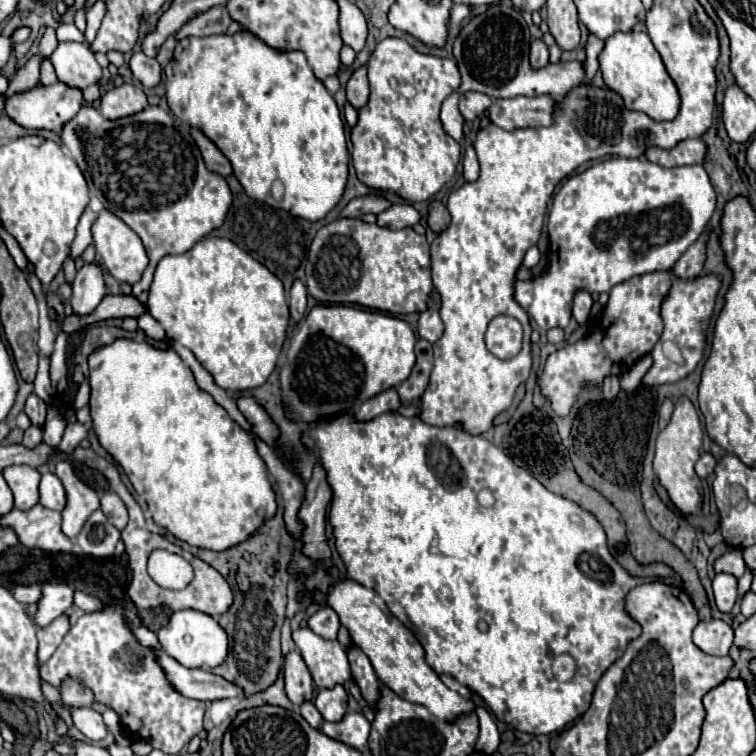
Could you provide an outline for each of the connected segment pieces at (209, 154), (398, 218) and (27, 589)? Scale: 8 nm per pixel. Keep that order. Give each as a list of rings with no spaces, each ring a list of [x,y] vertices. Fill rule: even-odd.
[[[191,129],[191,135],[193,135],[193,139],[195,139],[195,143],[203,155],[207,169],[213,173],[219,173],[223,177],[231,175],[231,163],[225,159],[225,155],[199,129]]]
[[[391,205],[377,215],[377,225],[385,229],[403,229],[419,223],[419,213],[411,205]]]
[[[19,585],[13,589],[13,597],[23,603],[23,605],[31,605],[31,603],[39,603],[41,601],[41,585]]]

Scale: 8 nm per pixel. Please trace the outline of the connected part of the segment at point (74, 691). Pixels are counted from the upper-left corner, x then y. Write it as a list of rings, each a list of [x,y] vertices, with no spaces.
[[[65,677],[57,687],[61,701],[65,707],[91,707],[93,705],[93,691],[85,687],[81,681]]]

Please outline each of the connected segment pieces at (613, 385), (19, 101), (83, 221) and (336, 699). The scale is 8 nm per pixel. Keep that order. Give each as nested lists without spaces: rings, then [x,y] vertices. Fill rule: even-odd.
[[[607,375],[603,379],[603,395],[605,395],[605,399],[611,401],[611,399],[617,397],[617,393],[619,393],[619,377],[617,375]]]
[[[55,83],[49,87],[35,87],[25,93],[13,93],[5,99],[5,113],[11,121],[15,121],[19,127],[25,129],[49,129],[55,133],[61,133],[65,123],[69,123],[83,105],[81,91],[75,91],[63,83]]]
[[[89,207],[83,211],[83,215],[81,215],[81,219],[79,219],[79,225],[77,225],[77,237],[75,237],[75,241],[73,241],[73,245],[71,245],[71,255],[73,255],[73,259],[77,259],[89,245],[91,245],[91,225],[93,225],[93,221],[97,219],[97,211],[91,211]]]
[[[343,685],[321,689],[313,703],[325,721],[341,721],[347,713],[347,691],[343,689]]]

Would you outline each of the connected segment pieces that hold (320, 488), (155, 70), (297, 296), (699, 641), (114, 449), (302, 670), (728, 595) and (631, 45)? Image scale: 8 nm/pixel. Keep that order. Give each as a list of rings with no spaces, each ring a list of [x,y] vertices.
[[[315,461],[313,475],[307,481],[307,493],[305,503],[299,509],[299,521],[305,525],[303,529],[303,553],[313,559],[329,559],[331,551],[325,541],[325,517],[327,517],[327,505],[331,501],[331,485],[327,481],[327,473],[321,465],[321,461]]]
[[[143,51],[133,53],[129,67],[133,71],[133,75],[145,85],[145,87],[155,87],[161,81],[161,67],[157,63],[157,59],[147,57]]]
[[[295,279],[291,289],[289,289],[289,309],[291,309],[291,317],[295,321],[299,321],[305,315],[305,309],[307,309],[307,289],[305,289],[305,283],[301,279]]]
[[[721,619],[699,621],[693,631],[693,643],[709,655],[727,655],[733,645],[733,627]]]
[[[117,339],[115,343],[101,347],[99,351],[95,351],[89,357],[89,383],[91,383],[91,399],[89,399],[89,407],[91,407],[91,419],[93,419],[93,427],[95,433],[99,437],[99,443],[105,447],[107,453],[113,455],[113,459],[123,467],[123,471],[127,473],[129,481],[133,483],[135,491],[145,499],[149,513],[153,515],[153,521],[161,527],[165,527],[171,535],[175,535],[177,539],[193,545],[193,547],[201,547],[201,549],[209,549],[209,551],[227,551],[243,541],[247,541],[249,537],[253,537],[265,521],[269,521],[271,517],[275,517],[277,513],[277,501],[275,501],[275,491],[267,473],[267,467],[263,463],[263,459],[257,453],[255,447],[255,439],[249,431],[245,431],[243,427],[239,427],[229,415],[227,411],[215,403],[215,399],[197,387],[191,369],[181,361],[181,357],[173,351],[161,351],[155,349],[153,345],[145,343],[145,341],[133,341],[133,339]]]
[[[289,651],[285,655],[285,691],[293,705],[309,701],[313,697],[313,679],[299,651]]]
[[[717,573],[713,579],[715,603],[723,613],[731,613],[731,607],[737,601],[737,579],[729,573]]]
[[[617,31],[607,41],[603,51],[599,53],[599,67],[605,79],[605,85],[613,91],[619,91],[623,95],[627,107],[633,111],[643,111],[651,115],[655,121],[671,121],[675,119],[679,111],[679,93],[671,77],[667,75],[667,69],[653,47],[649,35],[645,31]]]

